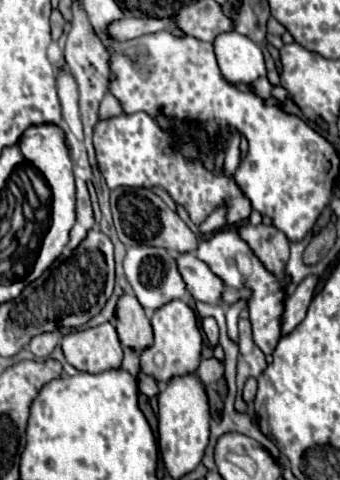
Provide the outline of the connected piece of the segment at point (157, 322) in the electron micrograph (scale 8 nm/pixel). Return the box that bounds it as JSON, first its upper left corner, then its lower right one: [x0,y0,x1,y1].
[141,300,201,384]

